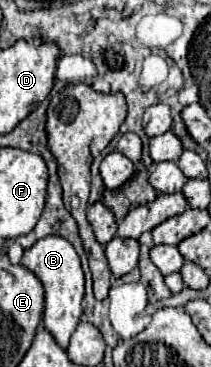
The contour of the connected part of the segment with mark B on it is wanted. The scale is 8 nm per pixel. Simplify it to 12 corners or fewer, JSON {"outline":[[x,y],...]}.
{"outline":[[47,235],[21,265],[45,287],[45,329],[67,349],[85,275],[67,239]]}

